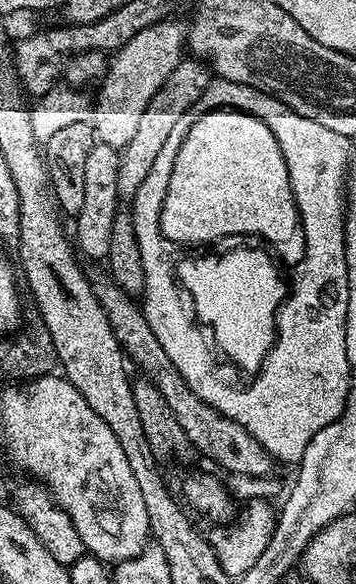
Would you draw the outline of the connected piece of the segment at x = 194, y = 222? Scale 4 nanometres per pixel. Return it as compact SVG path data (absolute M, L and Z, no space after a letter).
M210 110L208 114L203 114L198 118L193 124L193 128L189 128L189 132L181 144L181 152L177 152L177 160L173 160L173 176L169 179L169 192L165 192L165 204L161 208L161 228L163 235L173 244L188 242L191 246L199 246L202 242L215 242L218 238L226 240L234 234L264 238L275 248L283 247L285 242L291 241L294 236L296 239L301 228L299 209L293 196L285 156L281 156L281 148L273 136L273 132L269 132L269 128L265 128L265 124L261 120L257 120L252 114L243 114L240 110Z

